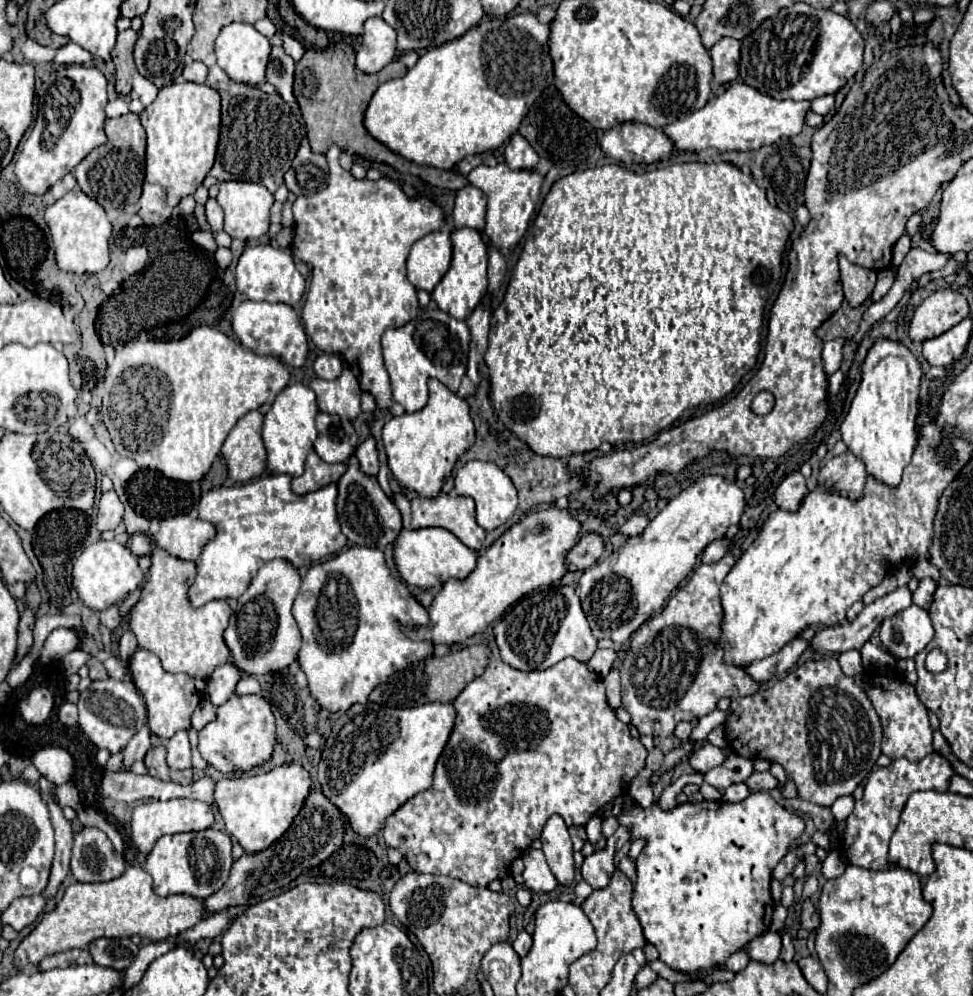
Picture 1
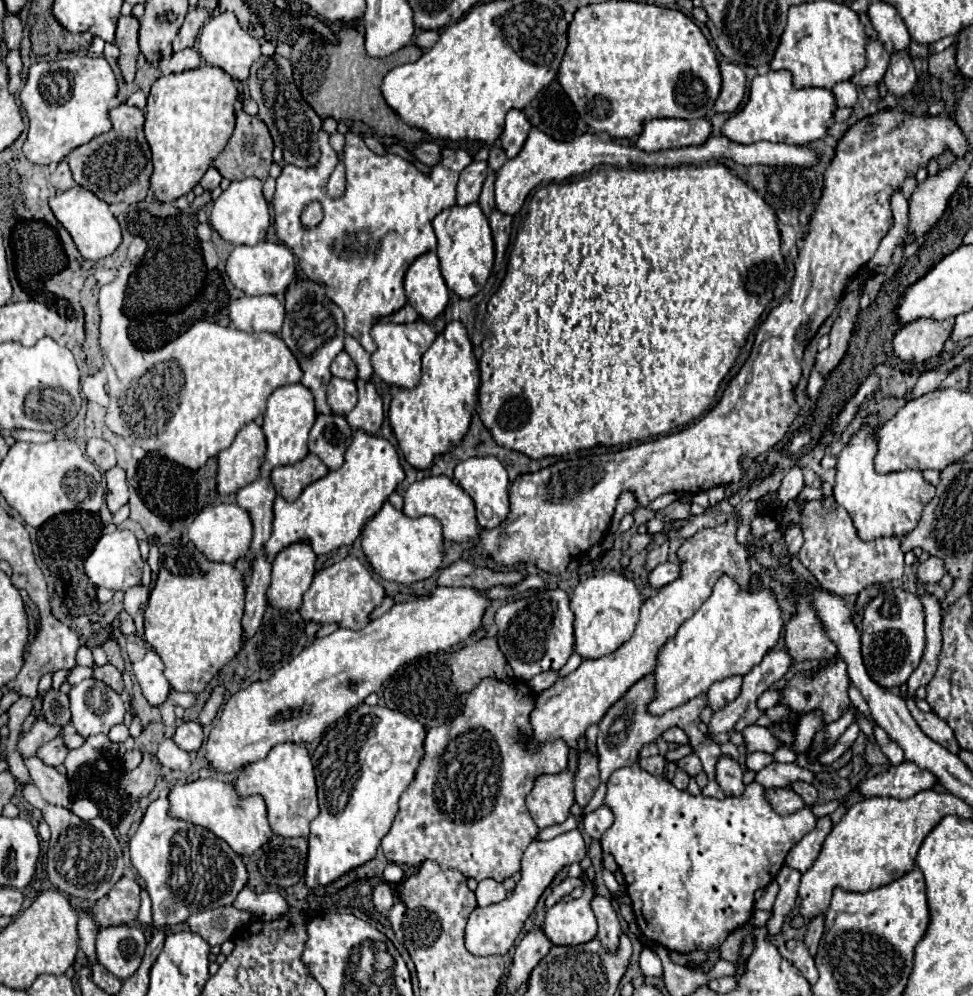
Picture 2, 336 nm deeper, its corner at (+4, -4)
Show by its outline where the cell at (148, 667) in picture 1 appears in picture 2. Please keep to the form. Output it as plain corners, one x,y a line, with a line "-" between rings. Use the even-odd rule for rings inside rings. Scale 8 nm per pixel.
149,650
145,654
145,658
141,658
139,662
133,664
133,674
135,674
137,682
141,684
143,696
147,698
147,702
151,706
159,706
169,698
171,684
163,674
161,658
153,650

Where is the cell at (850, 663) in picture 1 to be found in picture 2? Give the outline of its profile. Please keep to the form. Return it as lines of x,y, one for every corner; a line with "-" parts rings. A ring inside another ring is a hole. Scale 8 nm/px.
795,596
797,614
785,624
787,650
795,662
831,660
837,654
835,644
827,638
815,612
809,606
809,596

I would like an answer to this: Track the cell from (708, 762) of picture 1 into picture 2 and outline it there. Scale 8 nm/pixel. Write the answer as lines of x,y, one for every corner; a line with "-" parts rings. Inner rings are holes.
689,754
689,756
685,756
685,758
681,758
679,762
677,762
677,766
679,768
683,768
691,778
693,776
697,776
703,768
701,768
701,760
695,756
695,754

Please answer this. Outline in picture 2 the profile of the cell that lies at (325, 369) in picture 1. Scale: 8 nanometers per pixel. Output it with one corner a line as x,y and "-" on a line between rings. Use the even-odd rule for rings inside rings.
347,352
337,354
337,358
331,364
331,374
337,378
343,378
343,380
355,380
357,378
357,368

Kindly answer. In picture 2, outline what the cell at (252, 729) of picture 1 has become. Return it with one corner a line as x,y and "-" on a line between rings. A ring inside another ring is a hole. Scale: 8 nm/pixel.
183,722
173,736
175,744
185,752
199,752
203,746
203,728
199,722

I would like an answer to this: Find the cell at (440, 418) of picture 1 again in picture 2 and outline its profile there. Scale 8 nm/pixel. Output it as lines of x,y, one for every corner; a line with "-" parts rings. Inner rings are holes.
451,322
423,354
423,376
417,388
399,390
391,400
391,430
399,450
413,468
431,468
435,456
443,456
449,448
461,442
469,430
471,414
477,404
477,388
479,366
467,330
461,322

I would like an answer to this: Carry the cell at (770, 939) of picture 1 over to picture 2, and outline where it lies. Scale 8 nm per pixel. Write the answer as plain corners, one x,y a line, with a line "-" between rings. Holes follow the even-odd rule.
643,948
639,964
641,964
641,970
643,970
645,976
661,976
663,974
661,962
659,960
655,960
655,962
651,960
651,948

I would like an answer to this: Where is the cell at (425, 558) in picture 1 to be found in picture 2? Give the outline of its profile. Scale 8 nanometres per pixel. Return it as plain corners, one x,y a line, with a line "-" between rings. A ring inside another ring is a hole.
385,502
383,508
367,520
363,528
363,552
371,562
373,570
389,582
397,584
415,584
433,576
443,562
443,532
441,522
433,516
409,518
401,510
395,510
391,502

